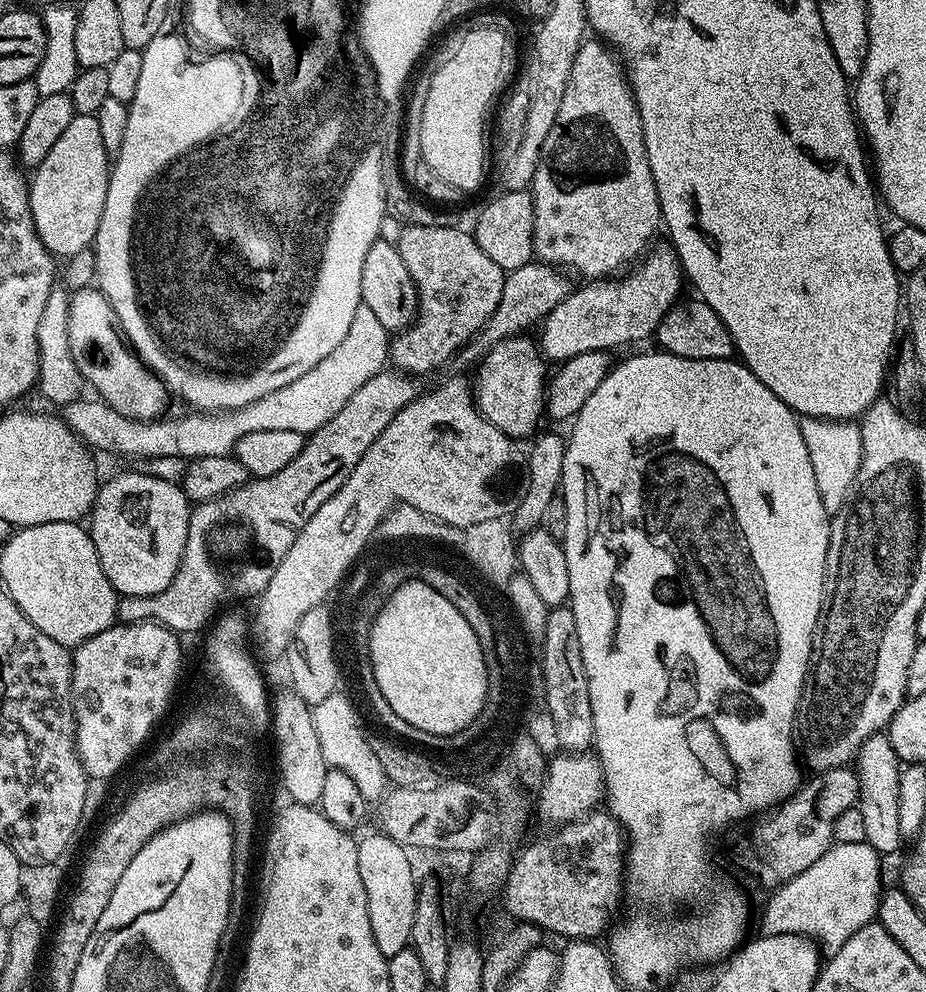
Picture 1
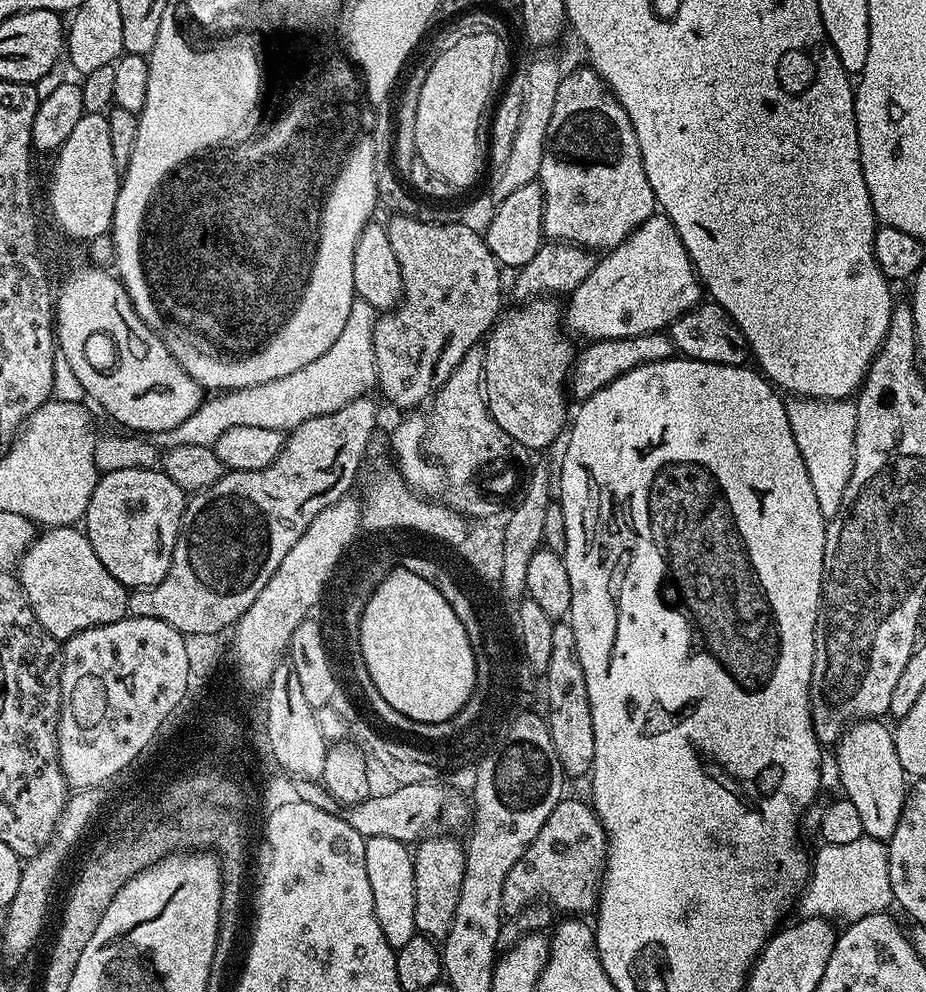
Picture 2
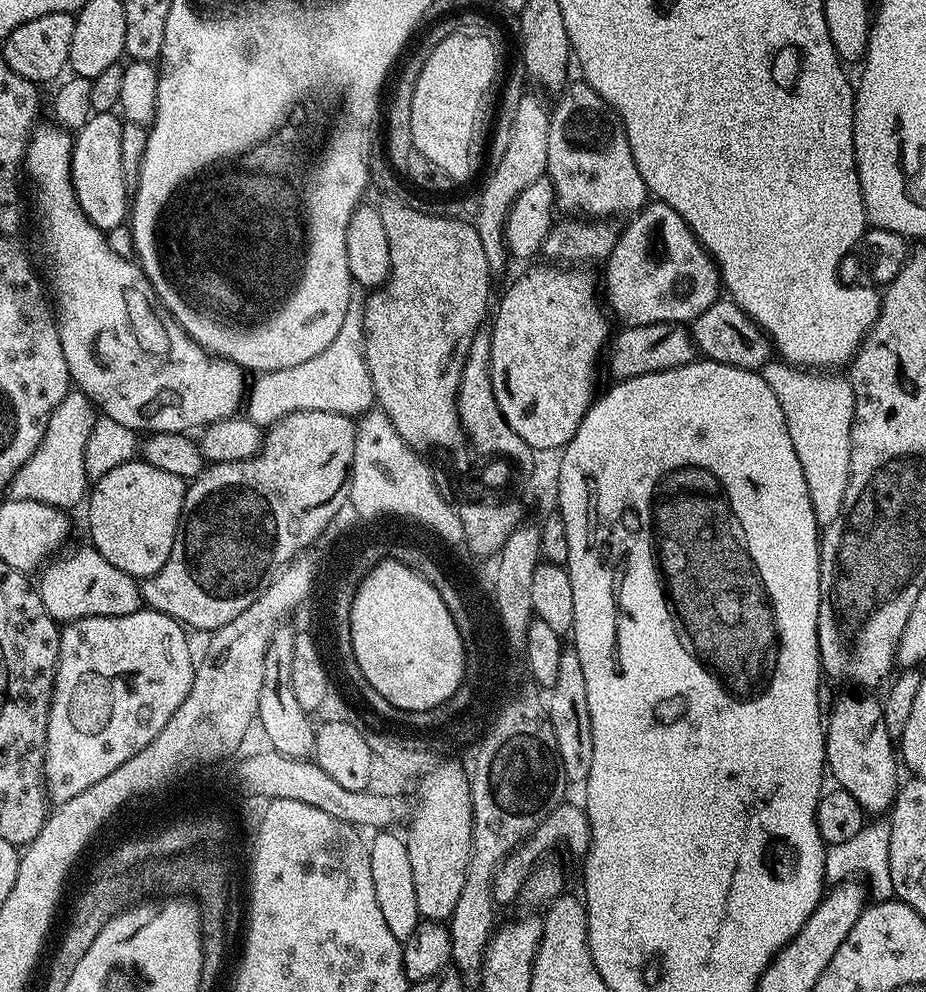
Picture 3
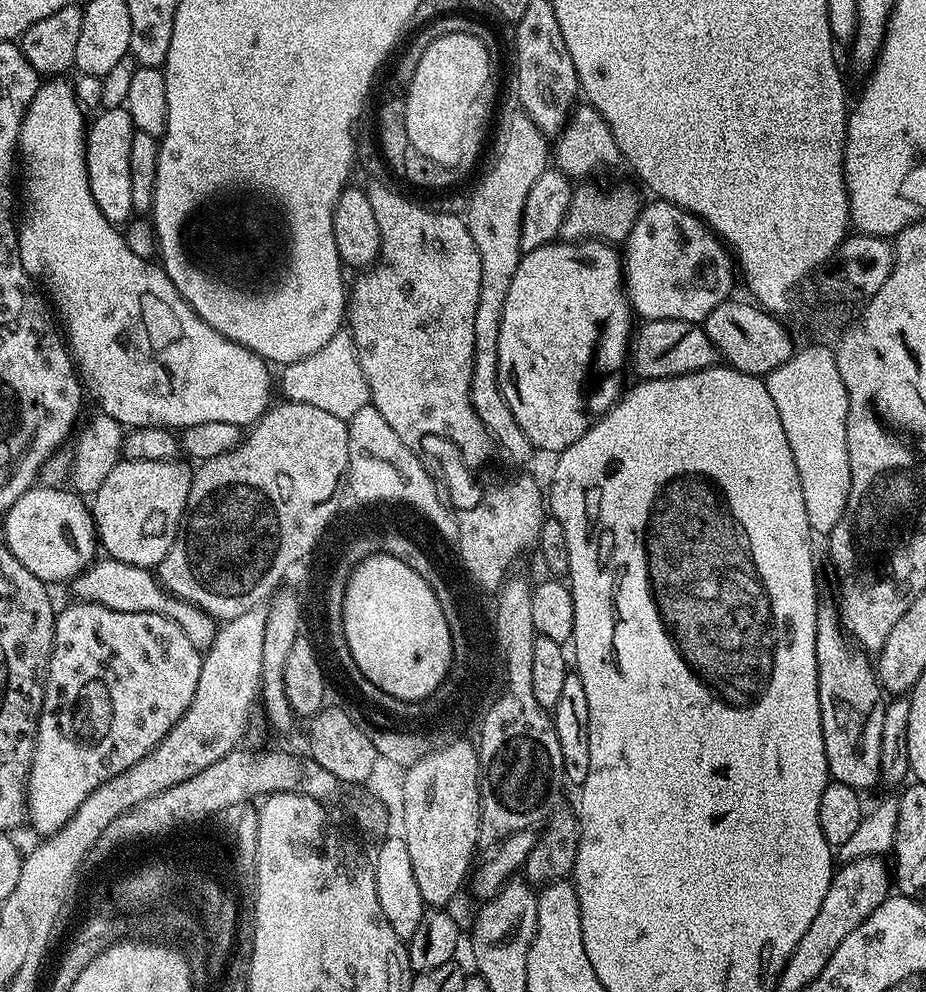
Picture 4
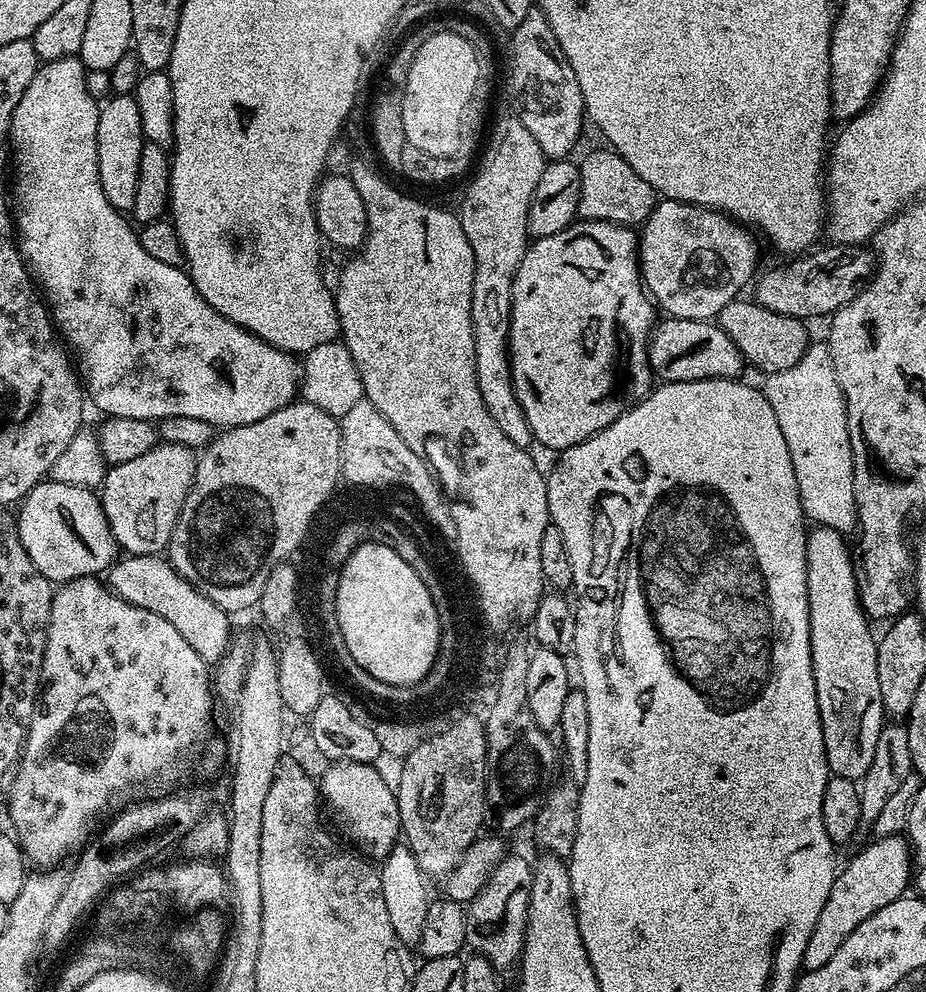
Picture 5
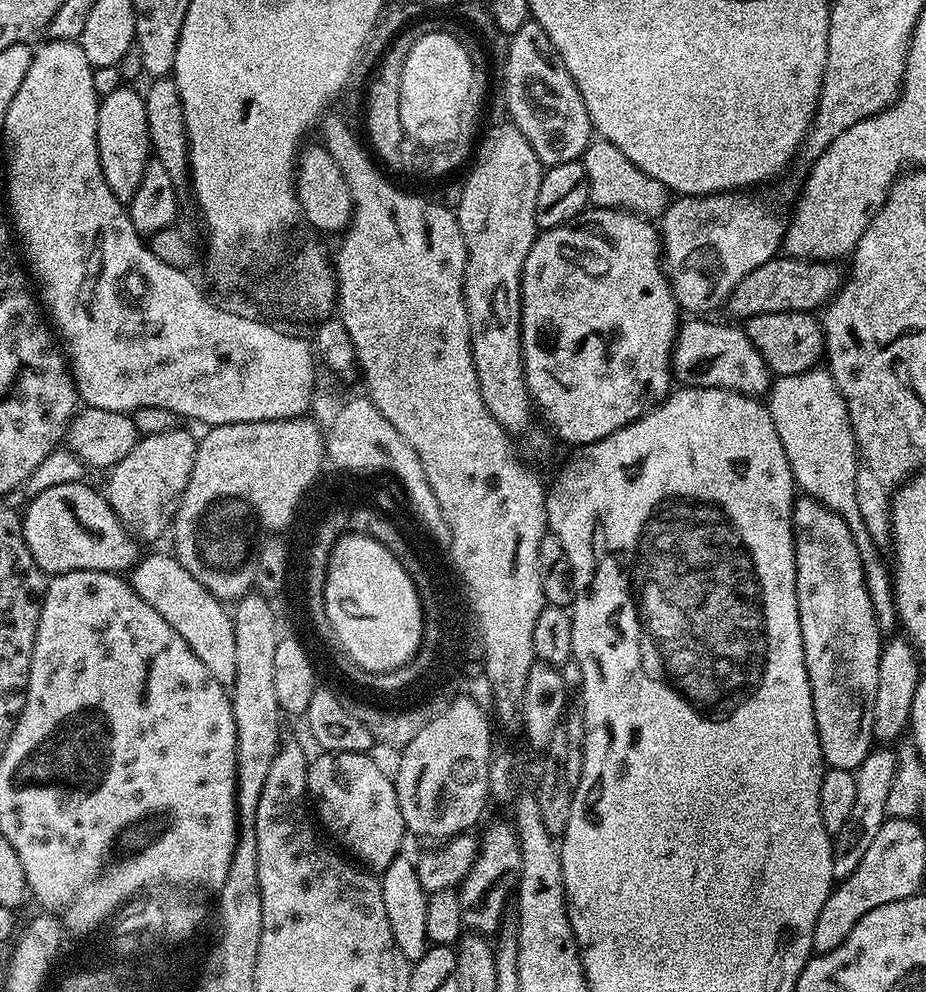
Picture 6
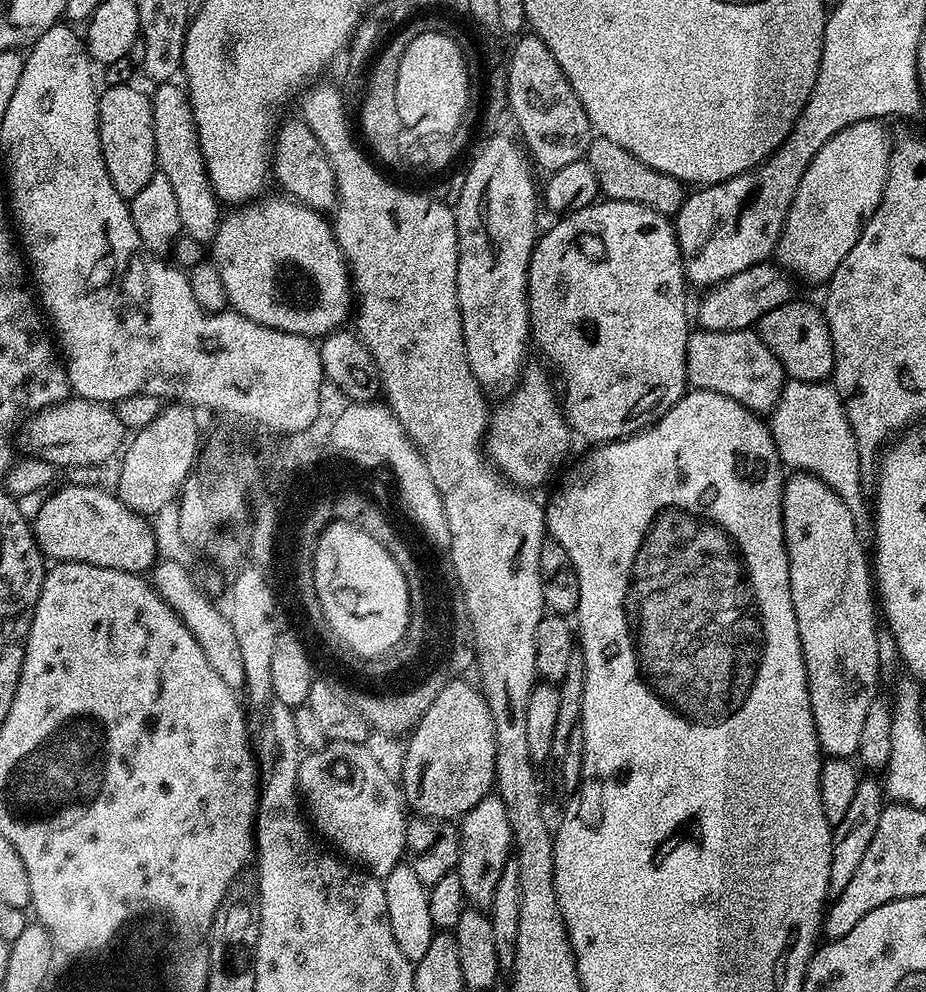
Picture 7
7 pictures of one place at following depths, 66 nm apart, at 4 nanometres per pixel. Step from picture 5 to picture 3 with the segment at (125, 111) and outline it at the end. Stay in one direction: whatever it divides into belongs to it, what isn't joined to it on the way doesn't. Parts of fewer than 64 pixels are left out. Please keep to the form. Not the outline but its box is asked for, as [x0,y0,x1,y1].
[72,112,130,229]

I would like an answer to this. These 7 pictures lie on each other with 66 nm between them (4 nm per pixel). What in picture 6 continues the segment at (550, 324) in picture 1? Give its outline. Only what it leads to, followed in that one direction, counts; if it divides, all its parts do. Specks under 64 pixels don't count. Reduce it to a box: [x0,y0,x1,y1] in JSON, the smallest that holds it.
[658,190,786,314]

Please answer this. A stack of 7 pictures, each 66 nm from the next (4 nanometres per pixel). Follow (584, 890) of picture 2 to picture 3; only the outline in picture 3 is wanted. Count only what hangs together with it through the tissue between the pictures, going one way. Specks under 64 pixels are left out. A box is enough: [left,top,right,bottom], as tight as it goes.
[492,802,592,906]

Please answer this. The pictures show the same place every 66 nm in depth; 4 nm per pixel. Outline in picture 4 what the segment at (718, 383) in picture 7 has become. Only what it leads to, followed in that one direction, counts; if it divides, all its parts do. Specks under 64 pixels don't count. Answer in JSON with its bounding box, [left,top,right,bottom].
[630,320,717,380]

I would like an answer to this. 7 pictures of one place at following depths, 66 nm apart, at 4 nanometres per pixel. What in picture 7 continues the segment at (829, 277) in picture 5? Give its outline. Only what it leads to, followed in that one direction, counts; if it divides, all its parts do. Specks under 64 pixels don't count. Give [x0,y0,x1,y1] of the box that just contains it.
[694,262,793,332]

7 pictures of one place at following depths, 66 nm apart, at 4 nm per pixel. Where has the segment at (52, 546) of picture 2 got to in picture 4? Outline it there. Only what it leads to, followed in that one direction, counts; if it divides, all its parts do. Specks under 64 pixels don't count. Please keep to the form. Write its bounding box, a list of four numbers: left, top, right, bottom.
[70,558,217,650]

